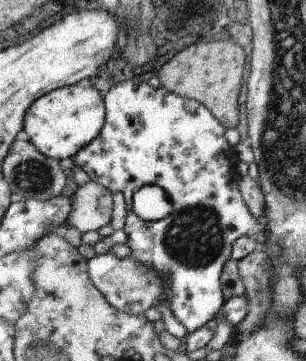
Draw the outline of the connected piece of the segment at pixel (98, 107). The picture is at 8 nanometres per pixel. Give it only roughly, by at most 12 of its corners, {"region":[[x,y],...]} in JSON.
{"region":[[91,82],[34,103],[25,131],[60,162],[102,133],[105,106]]}

